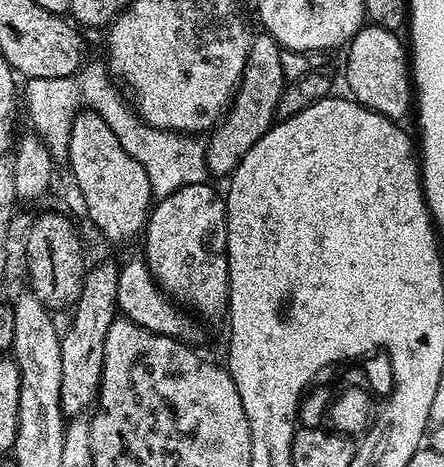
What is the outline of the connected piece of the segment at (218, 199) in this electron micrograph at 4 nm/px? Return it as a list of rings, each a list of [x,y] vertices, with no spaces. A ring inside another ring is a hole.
[[[203,183],[180,187],[180,191],[167,193],[159,201],[162,202],[151,208],[144,230],[146,266],[164,292],[193,310],[203,322],[221,317],[223,320],[230,303],[223,194],[217,193],[210,183]]]

